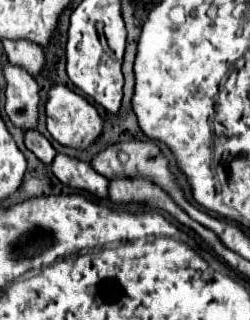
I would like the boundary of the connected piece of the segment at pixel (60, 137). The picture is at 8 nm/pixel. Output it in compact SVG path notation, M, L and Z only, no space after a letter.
M54 83L48 89L48 101L46 101L44 109L46 109L46 127L48 127L50 135L62 145L86 149L98 139L98 135L102 131L102 117L98 115L98 111L82 95L70 91L66 85Z

